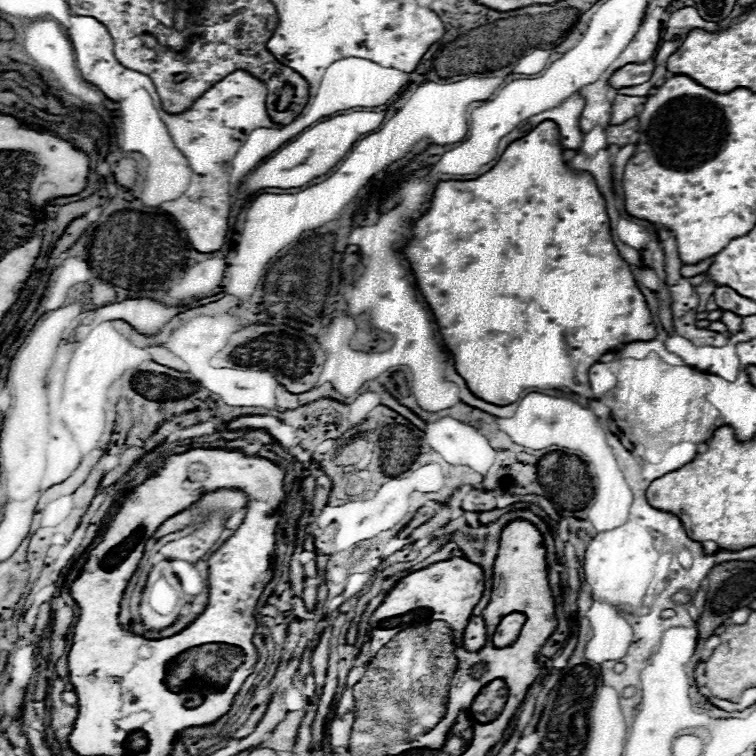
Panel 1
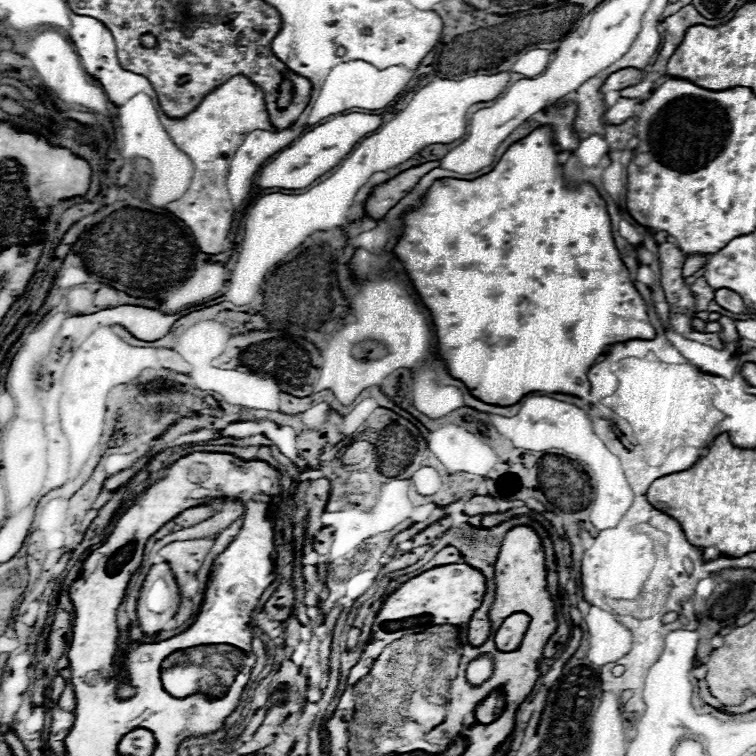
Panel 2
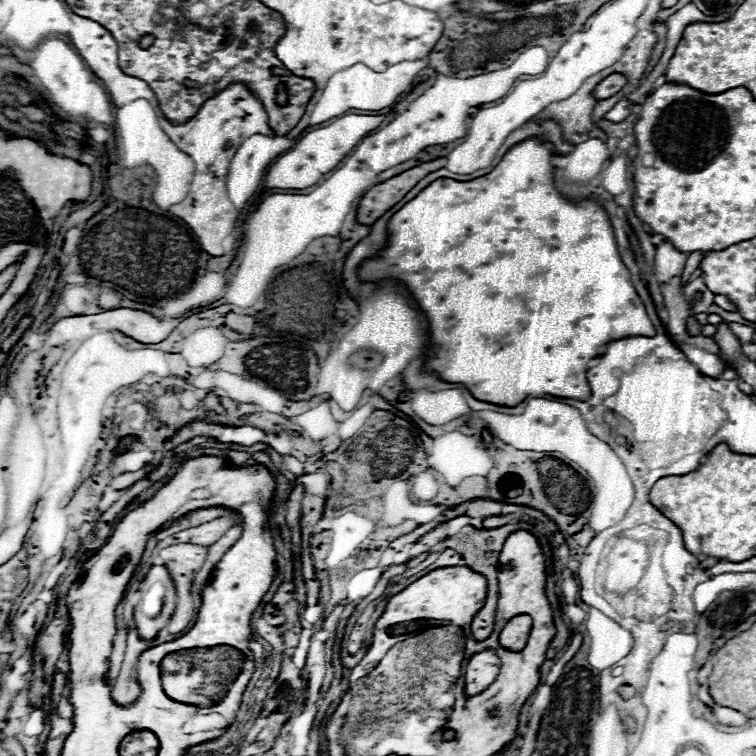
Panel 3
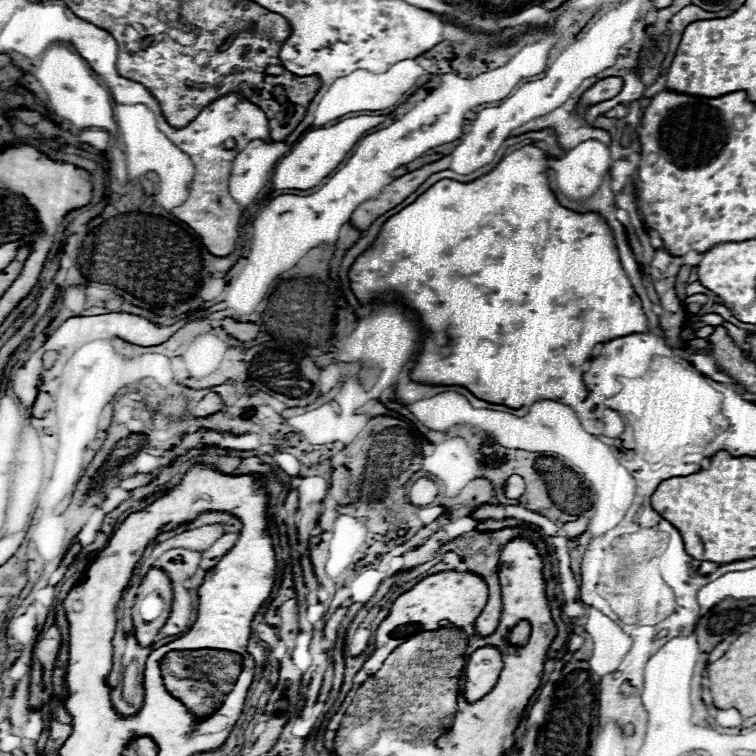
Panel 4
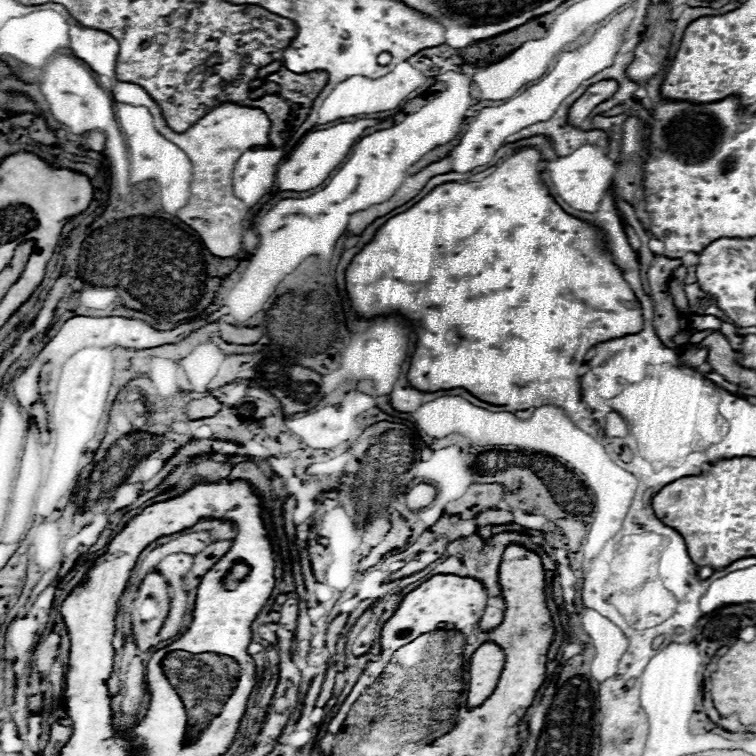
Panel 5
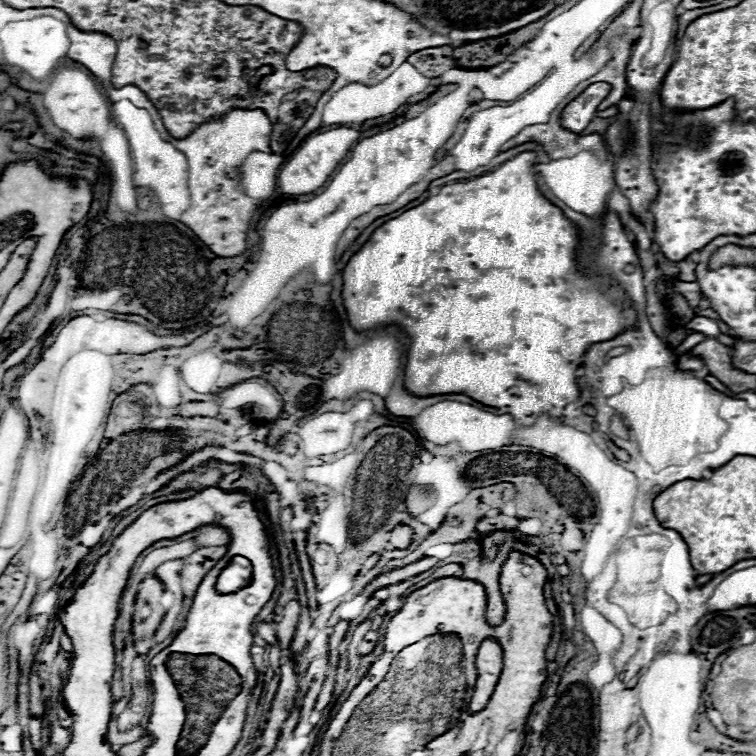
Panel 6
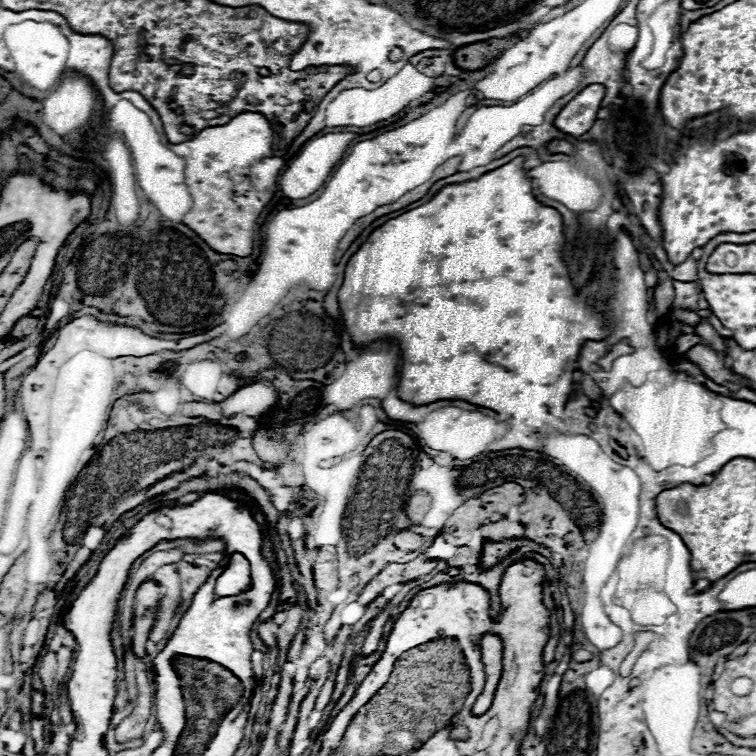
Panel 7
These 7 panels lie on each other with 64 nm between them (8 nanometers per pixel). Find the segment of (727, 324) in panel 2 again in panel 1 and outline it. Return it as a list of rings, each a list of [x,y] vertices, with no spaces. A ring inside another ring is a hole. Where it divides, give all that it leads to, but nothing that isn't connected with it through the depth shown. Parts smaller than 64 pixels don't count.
[[[722,312],[722,318],[720,318],[720,322],[724,322],[726,324],[726,328],[728,328],[728,334],[732,336],[732,334],[736,334],[736,332],[740,332],[740,316],[738,314],[734,314],[734,312]]]

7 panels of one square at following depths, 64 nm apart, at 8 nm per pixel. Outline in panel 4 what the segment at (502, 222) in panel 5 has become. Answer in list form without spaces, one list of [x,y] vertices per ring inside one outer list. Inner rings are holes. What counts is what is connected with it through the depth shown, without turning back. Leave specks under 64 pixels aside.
[[[524,146],[512,152],[510,156],[506,156],[490,174],[478,180],[472,180],[472,182],[440,180],[428,192],[424,192],[414,204],[390,216],[384,222],[376,244],[372,244],[352,264],[348,272],[350,288],[362,306],[384,302],[390,296],[394,302],[408,306],[420,318],[422,331],[425,332],[416,366],[412,368],[412,374],[410,374],[414,382],[432,384],[432,386],[464,386],[480,400],[486,400],[492,404],[504,404],[510,408],[532,406],[534,402],[540,402],[540,400],[560,402],[566,398],[578,398],[578,402],[582,402],[588,396],[588,390],[582,382],[580,366],[588,362],[592,348],[612,338],[620,338],[624,334],[640,334],[646,330],[646,316],[642,310],[642,302],[636,296],[632,284],[628,282],[628,276],[624,274],[620,266],[616,246],[612,242],[612,232],[608,230],[606,222],[598,214],[576,214],[560,206],[548,186],[546,170],[548,168],[546,168],[544,152],[536,146]]]

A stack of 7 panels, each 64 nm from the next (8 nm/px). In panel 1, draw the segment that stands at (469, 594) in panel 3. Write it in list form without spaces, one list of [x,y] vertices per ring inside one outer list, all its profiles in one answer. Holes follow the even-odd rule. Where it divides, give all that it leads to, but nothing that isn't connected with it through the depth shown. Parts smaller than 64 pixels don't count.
[[[452,558],[452,560],[444,560],[444,562],[436,562],[420,572],[412,572],[406,578],[402,578],[384,598],[384,602],[378,606],[378,610],[372,614],[370,618],[370,634],[366,644],[360,650],[360,656],[356,658],[354,668],[348,674],[348,682],[346,682],[346,690],[336,706],[336,716],[330,722],[330,730],[350,730],[352,728],[352,710],[354,710],[354,698],[352,698],[352,686],[364,676],[368,662],[378,654],[378,650],[390,642],[390,632],[386,632],[384,628],[378,628],[378,624],[386,618],[394,618],[394,616],[402,616],[408,614],[412,610],[418,608],[426,608],[434,614],[434,620],[442,620],[448,622],[454,630],[454,642],[462,644],[462,634],[464,628],[468,624],[468,618],[474,610],[474,606],[481,599],[482,591],[484,590],[484,574],[480,566],[468,562],[466,558]]]

